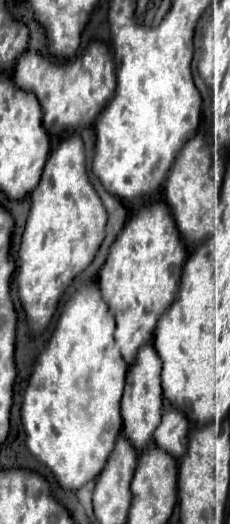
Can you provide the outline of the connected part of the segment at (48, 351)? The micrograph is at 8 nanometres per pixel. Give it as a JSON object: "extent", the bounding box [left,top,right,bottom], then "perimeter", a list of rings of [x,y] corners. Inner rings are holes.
{"extent":[21,282,127,492],"perimeter":[[[91,282],[89,286],[79,288],[63,306],[57,328],[47,342],[47,348],[39,354],[27,390],[23,394],[21,420],[27,432],[27,448],[41,464],[45,464],[53,472],[57,484],[63,490],[75,492],[103,470],[123,428],[119,402],[125,386],[127,364],[123,362],[119,348],[115,346],[113,330],[115,320],[111,310],[107,308],[107,302],[101,296],[99,284]]]}

